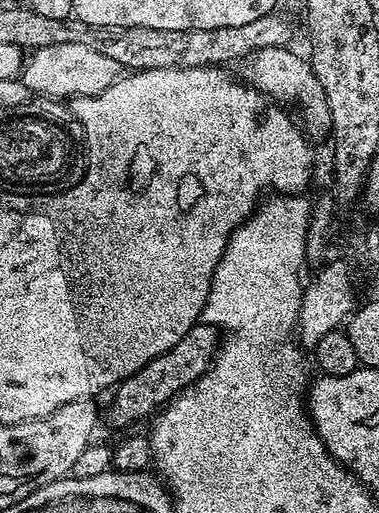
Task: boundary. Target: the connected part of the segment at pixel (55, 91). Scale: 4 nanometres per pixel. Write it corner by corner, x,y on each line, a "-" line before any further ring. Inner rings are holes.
52,44
33,51
25,59
20,80
32,92
55,100
69,100
104,92
122,73
116,60
95,52
88,44

